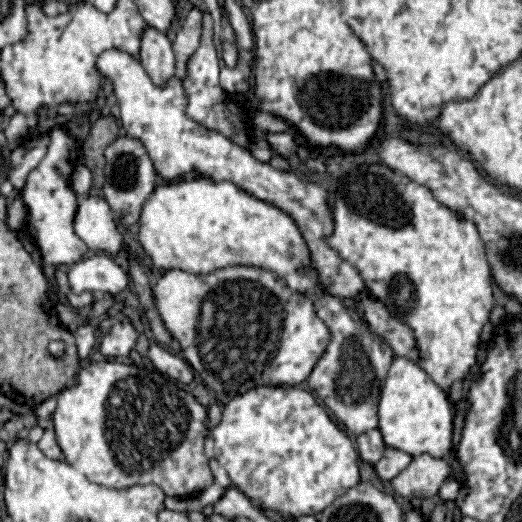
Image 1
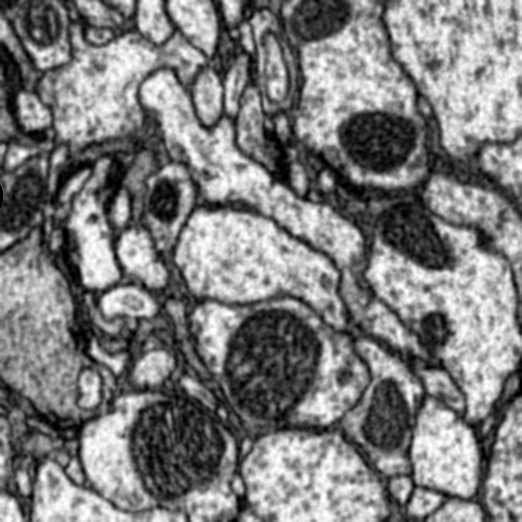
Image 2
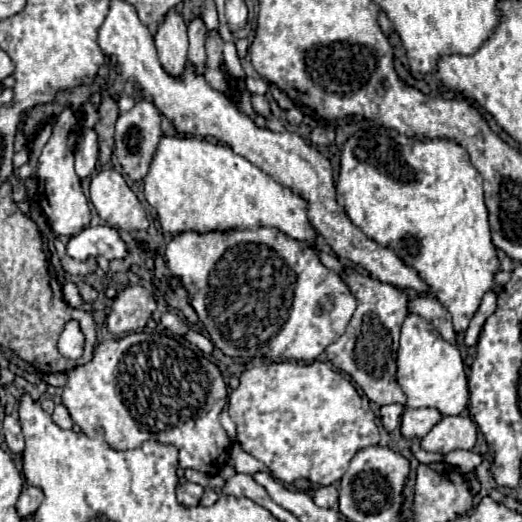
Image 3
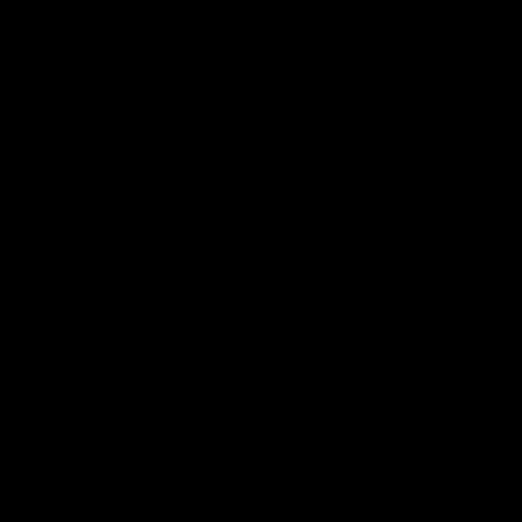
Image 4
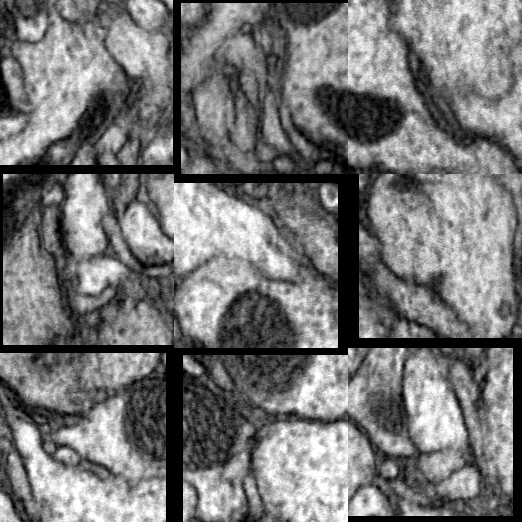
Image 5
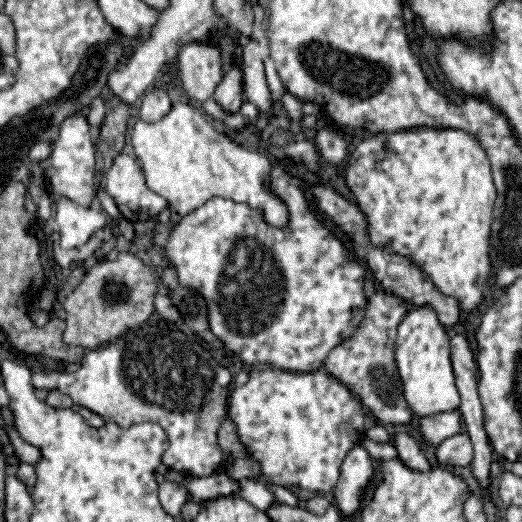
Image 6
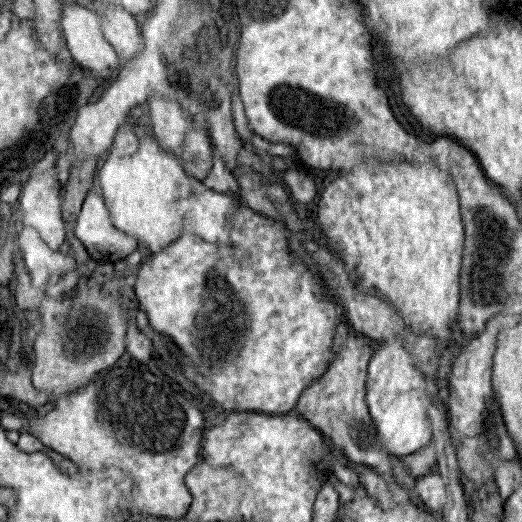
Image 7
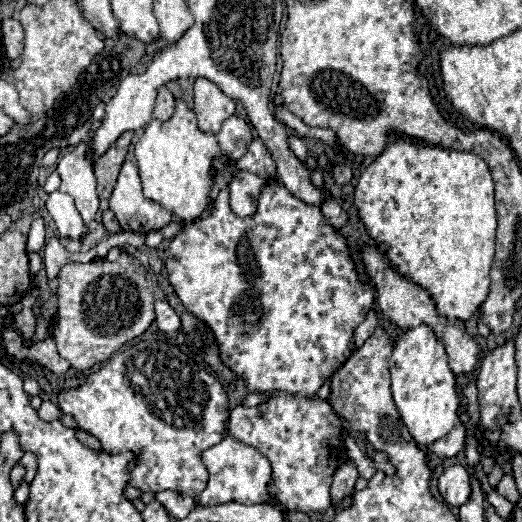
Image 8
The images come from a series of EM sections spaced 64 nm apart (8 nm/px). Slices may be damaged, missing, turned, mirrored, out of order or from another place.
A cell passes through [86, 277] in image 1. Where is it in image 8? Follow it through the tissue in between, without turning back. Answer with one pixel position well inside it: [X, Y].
[61, 206]

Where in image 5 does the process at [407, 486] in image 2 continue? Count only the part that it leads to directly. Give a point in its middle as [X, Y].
[389, 469]

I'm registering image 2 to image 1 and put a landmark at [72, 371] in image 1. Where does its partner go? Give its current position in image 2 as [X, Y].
[103, 397]

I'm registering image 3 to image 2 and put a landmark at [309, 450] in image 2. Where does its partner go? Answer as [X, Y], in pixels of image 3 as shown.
[294, 380]

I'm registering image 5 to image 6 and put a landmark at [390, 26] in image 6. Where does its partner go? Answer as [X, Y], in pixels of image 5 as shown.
[396, 66]

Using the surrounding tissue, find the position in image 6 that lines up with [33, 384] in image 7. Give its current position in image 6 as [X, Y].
[63, 341]

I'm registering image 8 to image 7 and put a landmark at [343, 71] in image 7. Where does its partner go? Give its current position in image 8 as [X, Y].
[386, 58]

